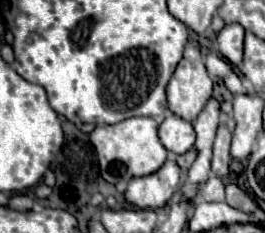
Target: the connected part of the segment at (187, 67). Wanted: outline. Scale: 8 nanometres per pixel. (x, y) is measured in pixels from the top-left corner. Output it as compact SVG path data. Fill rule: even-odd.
M189 43L167 87L169 109L185 121L193 121L211 99L211 93L213 81L207 75L201 51Z

